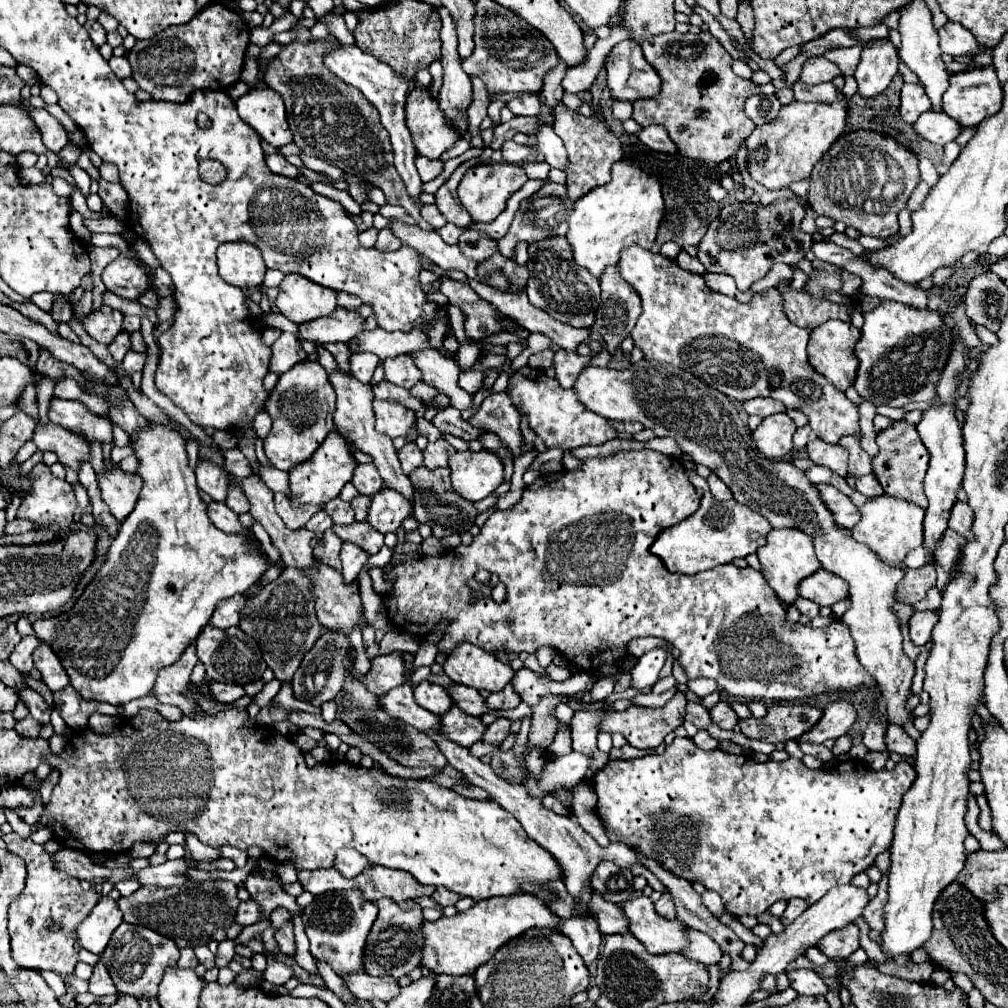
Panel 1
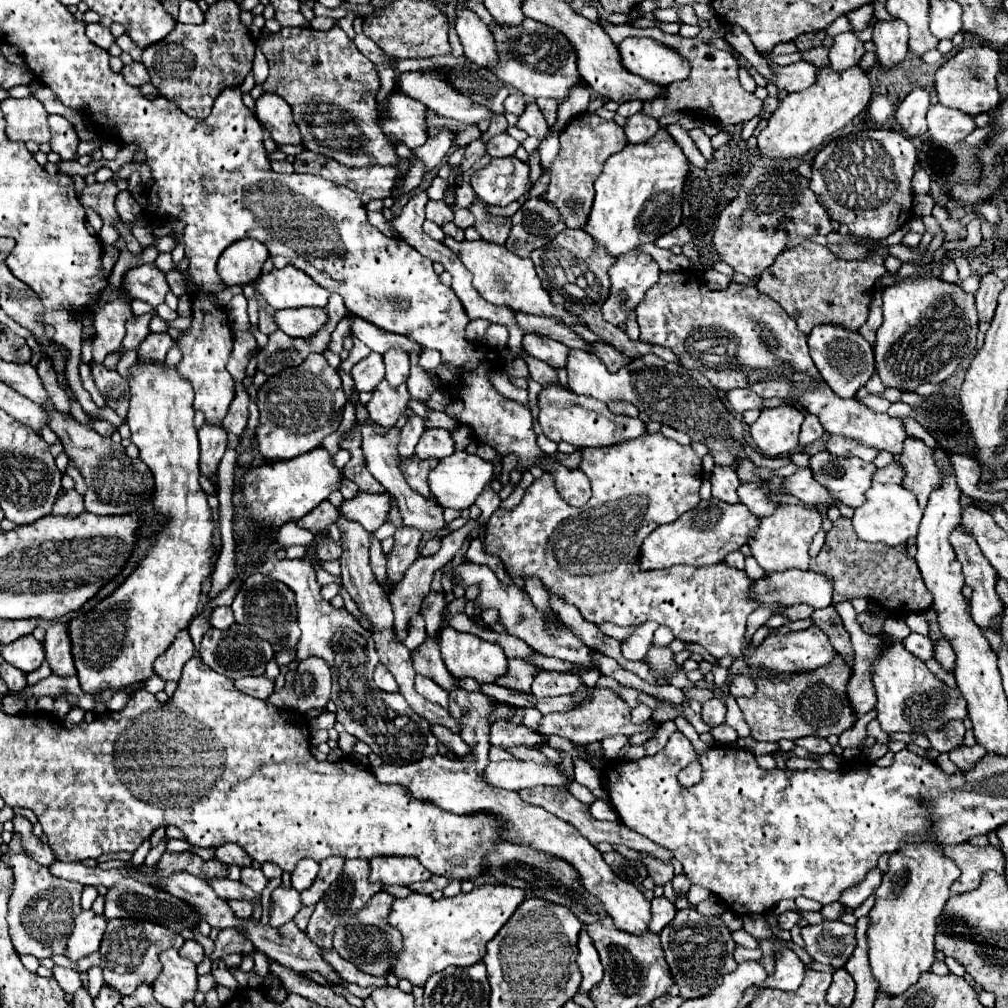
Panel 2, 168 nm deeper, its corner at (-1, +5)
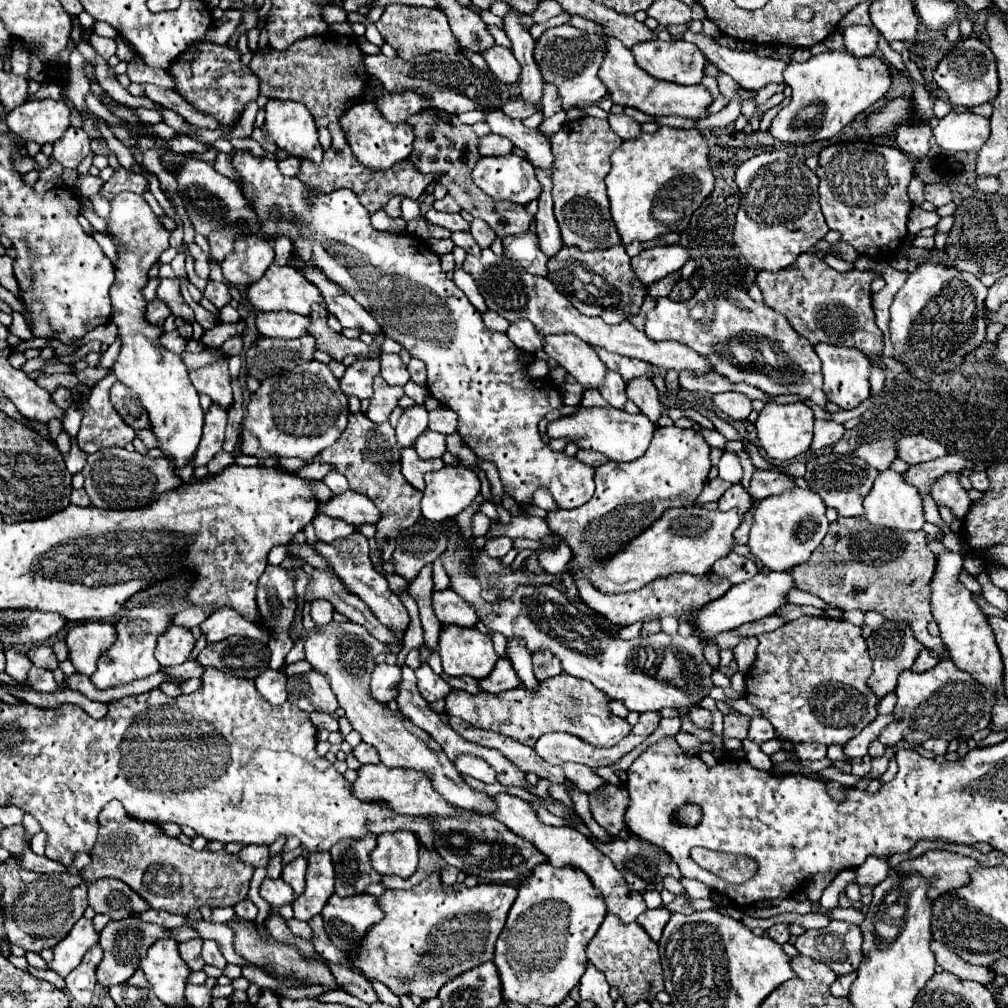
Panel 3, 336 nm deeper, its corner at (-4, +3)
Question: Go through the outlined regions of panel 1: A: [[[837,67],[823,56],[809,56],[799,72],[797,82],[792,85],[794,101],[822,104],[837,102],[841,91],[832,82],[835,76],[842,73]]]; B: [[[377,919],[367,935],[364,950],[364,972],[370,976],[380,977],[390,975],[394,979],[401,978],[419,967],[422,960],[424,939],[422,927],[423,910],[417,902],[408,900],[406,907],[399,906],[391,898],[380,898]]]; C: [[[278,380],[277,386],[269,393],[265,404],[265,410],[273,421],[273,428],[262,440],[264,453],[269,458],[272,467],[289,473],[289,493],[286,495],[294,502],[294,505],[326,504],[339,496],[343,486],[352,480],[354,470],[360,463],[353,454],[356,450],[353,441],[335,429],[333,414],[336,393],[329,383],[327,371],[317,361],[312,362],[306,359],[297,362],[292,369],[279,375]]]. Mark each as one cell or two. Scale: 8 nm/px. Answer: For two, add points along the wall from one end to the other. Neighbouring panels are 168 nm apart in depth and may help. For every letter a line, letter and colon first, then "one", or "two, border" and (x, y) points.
A: two, border (797, 81), (801, 81), (806, 85), (814, 85), (824, 81), (831, 82)
B: one
C: two, border (334, 429), (324, 438), (311, 457), (302, 464), (295, 465), (288, 472)

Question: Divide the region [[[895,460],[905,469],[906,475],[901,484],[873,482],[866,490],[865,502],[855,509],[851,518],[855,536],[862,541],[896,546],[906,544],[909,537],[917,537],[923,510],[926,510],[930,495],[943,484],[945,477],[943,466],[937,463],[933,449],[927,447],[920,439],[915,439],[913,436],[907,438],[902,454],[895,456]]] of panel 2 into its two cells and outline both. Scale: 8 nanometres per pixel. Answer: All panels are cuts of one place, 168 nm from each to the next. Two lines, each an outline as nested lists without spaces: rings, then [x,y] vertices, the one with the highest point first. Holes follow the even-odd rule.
[[[910,436],[903,445],[903,452],[895,460],[905,469],[901,484],[916,496],[919,507],[926,510],[930,495],[942,484],[945,477],[943,466],[937,463],[933,449],[920,439]]]
[[[873,482],[866,490],[865,502],[855,509],[851,519],[855,536],[862,541],[896,546],[906,544],[909,537],[917,537],[922,516],[923,510],[919,507],[916,496],[902,484]]]

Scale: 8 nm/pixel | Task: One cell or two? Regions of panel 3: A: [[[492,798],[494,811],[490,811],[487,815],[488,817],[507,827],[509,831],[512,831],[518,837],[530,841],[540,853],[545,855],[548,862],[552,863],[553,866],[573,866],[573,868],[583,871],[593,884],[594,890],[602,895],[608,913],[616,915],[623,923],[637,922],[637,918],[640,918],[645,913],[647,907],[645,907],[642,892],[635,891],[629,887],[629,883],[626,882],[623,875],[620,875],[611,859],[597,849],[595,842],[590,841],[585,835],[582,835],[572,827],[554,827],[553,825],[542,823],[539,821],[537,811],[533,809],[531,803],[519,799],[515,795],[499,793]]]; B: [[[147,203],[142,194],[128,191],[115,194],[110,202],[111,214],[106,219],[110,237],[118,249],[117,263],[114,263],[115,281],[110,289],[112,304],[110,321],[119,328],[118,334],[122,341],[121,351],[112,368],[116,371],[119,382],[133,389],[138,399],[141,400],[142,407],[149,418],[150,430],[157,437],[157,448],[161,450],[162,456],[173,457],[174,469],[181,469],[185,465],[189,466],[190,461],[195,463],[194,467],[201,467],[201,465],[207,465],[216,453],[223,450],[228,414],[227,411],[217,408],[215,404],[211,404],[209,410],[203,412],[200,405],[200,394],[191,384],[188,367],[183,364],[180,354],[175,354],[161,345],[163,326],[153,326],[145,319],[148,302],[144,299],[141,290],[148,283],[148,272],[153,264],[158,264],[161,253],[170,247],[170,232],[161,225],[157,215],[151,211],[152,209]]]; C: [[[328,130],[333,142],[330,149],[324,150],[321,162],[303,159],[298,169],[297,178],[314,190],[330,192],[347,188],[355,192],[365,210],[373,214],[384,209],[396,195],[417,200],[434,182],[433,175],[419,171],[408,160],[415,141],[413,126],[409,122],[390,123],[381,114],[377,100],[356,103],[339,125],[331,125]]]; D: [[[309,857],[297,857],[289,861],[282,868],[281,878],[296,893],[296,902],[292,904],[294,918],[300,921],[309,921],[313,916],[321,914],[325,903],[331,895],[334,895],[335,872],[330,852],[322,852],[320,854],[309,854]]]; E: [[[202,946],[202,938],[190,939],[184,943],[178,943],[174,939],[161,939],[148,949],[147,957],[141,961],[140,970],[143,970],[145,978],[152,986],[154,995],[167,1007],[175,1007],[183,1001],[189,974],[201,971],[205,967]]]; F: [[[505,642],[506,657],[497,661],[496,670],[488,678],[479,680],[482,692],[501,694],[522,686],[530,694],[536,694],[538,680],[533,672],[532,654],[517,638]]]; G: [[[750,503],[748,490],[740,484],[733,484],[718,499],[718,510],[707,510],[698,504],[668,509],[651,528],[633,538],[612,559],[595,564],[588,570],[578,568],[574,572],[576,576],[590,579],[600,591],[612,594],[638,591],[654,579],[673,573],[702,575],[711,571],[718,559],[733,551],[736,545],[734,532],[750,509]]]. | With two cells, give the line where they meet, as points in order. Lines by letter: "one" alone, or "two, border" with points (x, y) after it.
A: one
B: two, border (204, 412), (201, 436), (194, 452), (193, 460)
C: two, border (339, 124), (352, 153), (367, 166), (374, 169), (383, 169), (404, 158), (407, 159)
D: two, border (306, 858), (305, 887), (302, 893), (296, 896)
E: two, border (178, 943), (177, 950), (180, 957), (192, 971)
F: two, border (506, 657), (509, 659), (512, 669), (522, 685)
G: two, border (718, 510), (735, 508), (742, 517)

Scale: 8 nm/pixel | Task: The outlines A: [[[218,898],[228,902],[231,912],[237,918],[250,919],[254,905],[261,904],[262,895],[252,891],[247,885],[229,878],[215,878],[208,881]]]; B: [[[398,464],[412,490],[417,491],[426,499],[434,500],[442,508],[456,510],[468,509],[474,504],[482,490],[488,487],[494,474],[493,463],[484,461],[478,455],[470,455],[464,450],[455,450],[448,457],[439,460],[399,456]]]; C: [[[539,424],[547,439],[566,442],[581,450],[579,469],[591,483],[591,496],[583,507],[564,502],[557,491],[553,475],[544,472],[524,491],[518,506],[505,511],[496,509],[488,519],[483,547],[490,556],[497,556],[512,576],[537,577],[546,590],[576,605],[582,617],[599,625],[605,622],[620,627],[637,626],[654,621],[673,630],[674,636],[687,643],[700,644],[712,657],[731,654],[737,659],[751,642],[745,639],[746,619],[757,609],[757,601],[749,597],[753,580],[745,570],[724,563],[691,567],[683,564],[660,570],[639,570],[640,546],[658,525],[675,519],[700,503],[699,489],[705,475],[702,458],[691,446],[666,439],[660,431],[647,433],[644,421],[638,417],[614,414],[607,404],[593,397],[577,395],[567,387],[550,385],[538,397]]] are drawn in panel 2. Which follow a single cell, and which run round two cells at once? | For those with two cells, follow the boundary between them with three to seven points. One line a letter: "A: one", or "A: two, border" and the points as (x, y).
A: two, border (228, 902), (231, 899), (245, 899), (253, 905)
B: two, border (439, 460), (428, 471), (426, 478), (429, 492), (433, 499)
C: two, border (645, 432), (636, 438), (621, 443), (603, 447), (585, 447), (581, 450)

